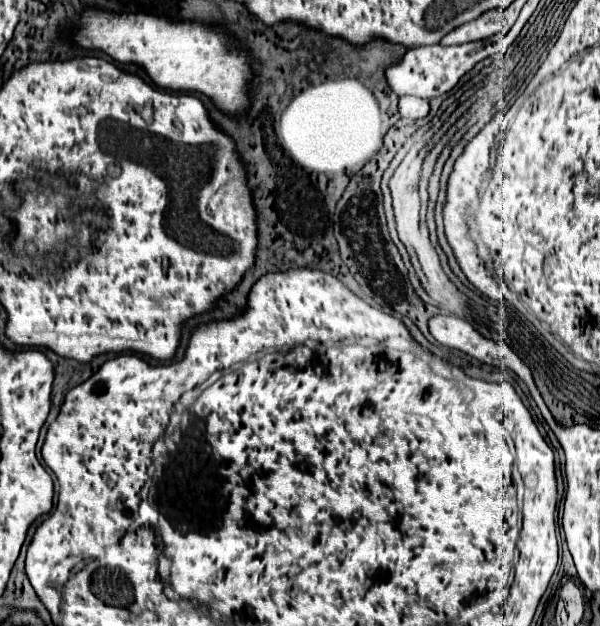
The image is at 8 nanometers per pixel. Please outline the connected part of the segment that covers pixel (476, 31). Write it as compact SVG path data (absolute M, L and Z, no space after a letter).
M494 8L490 12L484 12L484 16L478 16L472 22L466 22L458 28L454 28L452 32L448 32L440 44L442 46L456 46L456 44L466 44L466 42L474 42L474 40L482 40L500 32L508 32L512 28L512 20L516 20L518 16L508 14L504 8Z

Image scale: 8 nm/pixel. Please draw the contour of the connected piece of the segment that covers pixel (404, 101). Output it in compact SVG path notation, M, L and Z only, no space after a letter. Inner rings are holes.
M400 96L400 114L402 118L424 118L430 112L430 104L424 98L416 98L416 96Z

